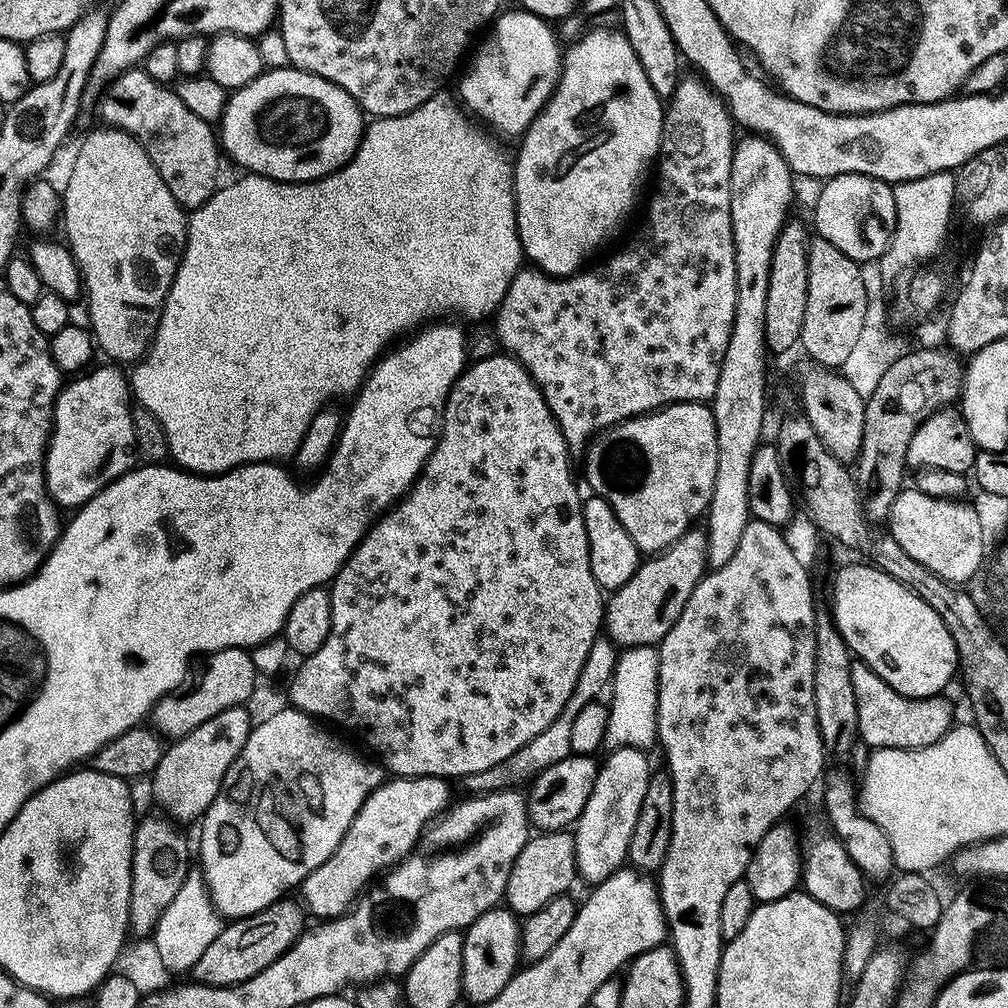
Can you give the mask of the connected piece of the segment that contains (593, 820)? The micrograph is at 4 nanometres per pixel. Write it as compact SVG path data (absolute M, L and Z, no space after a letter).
M615 748L602 760L594 788L572 832L577 877L595 886L627 861L630 837L649 785L652 766L648 754L638 748Z

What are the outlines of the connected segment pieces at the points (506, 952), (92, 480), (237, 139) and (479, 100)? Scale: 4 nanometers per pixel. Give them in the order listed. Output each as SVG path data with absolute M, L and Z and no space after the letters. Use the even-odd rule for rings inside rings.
M497 906L486 910L468 928L463 929L462 946L462 984L460 990L463 999L472 1004L486 1006L516 975L520 959L520 926L518 916L507 906Z
M119 367L96 368L77 375L73 384L65 383L60 389L56 405L52 407L52 437L44 453L44 481L48 483L48 495L61 509L75 510L108 484L133 467L136 456L136 424L132 421L133 397L130 395L130 380L119 372Z
M291 66L283 67L276 68L273 72L272 69L266 70L261 76L254 78L254 82L235 89L227 97L227 104L218 121L218 143L226 153L227 159L229 156L230 159L237 160L244 167L243 171L245 173L274 178L275 180L283 180L286 184L301 184L307 180L320 180L324 176L328 176L331 172L337 172L343 164L348 164L352 161L353 154L358 150L358 146L364 138L366 113L360 109L358 102L354 98L350 98L350 94L346 94L346 90L342 90L342 86L338 86L321 76L303 72L300 68L293 68Z
M523 10L515 11L501 11L480 49L471 53L472 61L471 56L467 61L468 73L460 80L458 100L493 133L505 132L508 136L520 138L536 121L537 114L548 103L556 83L560 81L562 44L560 48L549 21Z

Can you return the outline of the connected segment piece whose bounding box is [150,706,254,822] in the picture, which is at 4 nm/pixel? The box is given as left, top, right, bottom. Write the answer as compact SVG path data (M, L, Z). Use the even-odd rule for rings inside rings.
M244 706L222 710L222 714L214 714L210 722L202 722L198 730L190 730L190 734L171 741L165 747L150 783L153 798L173 821L199 821L214 802L234 758L242 754L242 746L246 746L246 738L253 730L254 719L248 710Z

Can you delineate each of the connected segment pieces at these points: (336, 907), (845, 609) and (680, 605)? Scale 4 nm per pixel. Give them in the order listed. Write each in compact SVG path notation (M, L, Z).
M401 776L399 778L385 779L378 785L362 802L354 822L342 834L342 842L338 842L338 850L322 862L300 885L299 895L304 895L302 904L309 913L312 912L317 917L317 921L334 920L338 916L343 916L353 904L357 903L360 891L381 874L387 873L389 869L400 863L405 856L409 855L420 843L426 829L449 807L447 779L438 776Z
M867 562L848 564L836 572L832 580L831 616L837 630L844 639L845 646L861 664L865 664L882 682L886 682L898 694L922 698L923 696L939 696L944 687L952 680L952 675L958 672L958 657L956 643L946 630L946 622L918 594L914 594L902 582L890 578L881 568L873 568Z
M693 526L682 538L678 538L664 551L649 555L638 566L638 570L620 588L615 589L607 597L604 610L603 631L621 649L637 648L638 646L656 646L666 638L666 634L678 622L690 594L698 586L698 582L706 575L709 567L707 560L707 534L700 526Z

